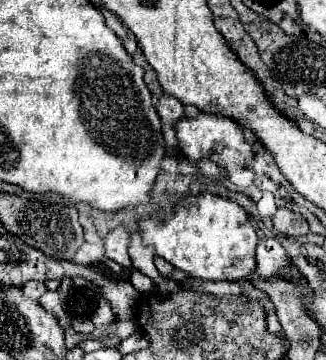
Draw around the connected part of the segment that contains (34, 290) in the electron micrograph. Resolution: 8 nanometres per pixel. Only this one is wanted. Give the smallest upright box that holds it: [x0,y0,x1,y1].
[23,282,47,300]

